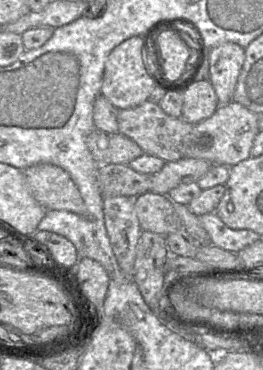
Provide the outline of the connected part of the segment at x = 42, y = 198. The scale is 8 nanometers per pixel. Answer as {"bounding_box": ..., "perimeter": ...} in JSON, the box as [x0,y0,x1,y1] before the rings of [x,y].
{"bounding_box":[23,163,85,215],"perimeter":[[[40,163],[23,170],[28,186],[35,200],[46,210],[67,210],[79,215],[85,215],[85,204],[71,176],[63,168]]]}

